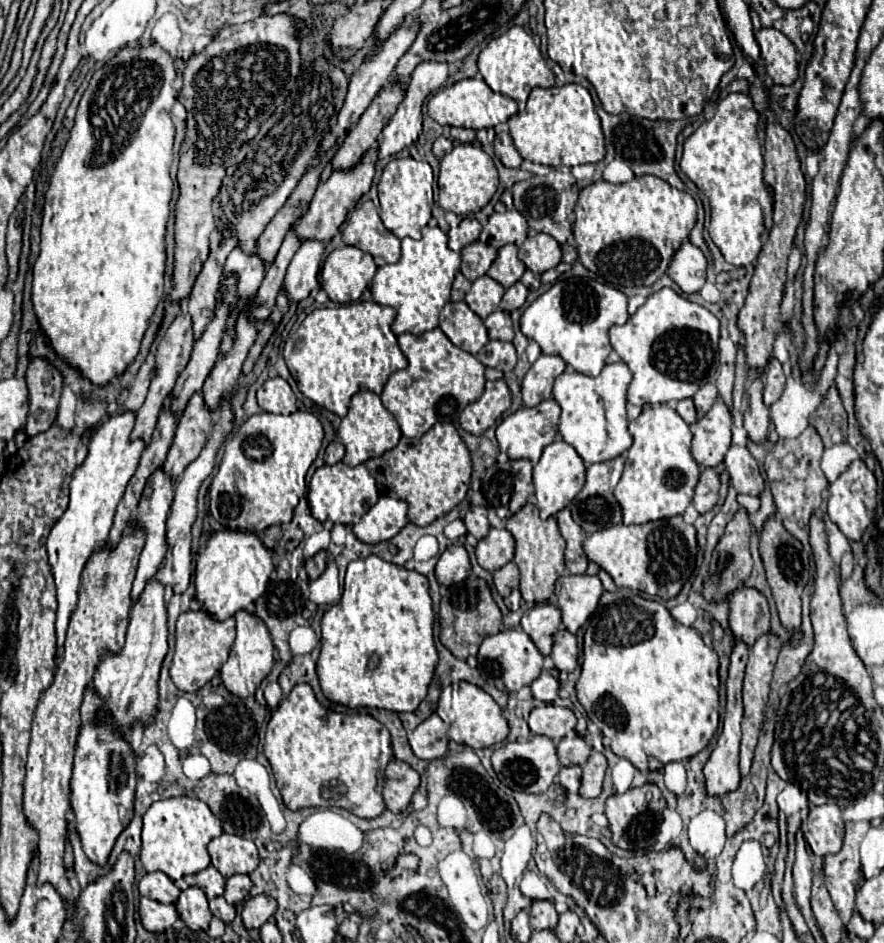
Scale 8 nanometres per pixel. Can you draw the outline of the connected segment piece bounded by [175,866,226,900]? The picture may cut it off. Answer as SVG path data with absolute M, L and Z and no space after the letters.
M208 866L206 870L202 870L198 874L192 874L192 876L185 876L176 881L175 884L181 891L191 886L198 886L200 890L204 890L208 900L212 900L212 898L224 894L226 878L214 866Z

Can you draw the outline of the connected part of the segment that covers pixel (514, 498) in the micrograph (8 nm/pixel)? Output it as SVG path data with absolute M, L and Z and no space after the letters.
M528 460L496 464L482 476L482 496L486 506L494 510L500 520L514 516L532 494L532 464Z

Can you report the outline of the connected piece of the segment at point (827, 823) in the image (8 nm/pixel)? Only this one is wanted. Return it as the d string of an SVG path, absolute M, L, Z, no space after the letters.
M836 804L814 806L808 816L806 840L816 856L836 854L844 838L844 820Z

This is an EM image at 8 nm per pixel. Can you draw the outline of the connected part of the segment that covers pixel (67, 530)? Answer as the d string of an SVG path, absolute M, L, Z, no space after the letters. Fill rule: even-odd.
M122 412L118 416L108 418L100 428L96 428L88 442L88 456L80 468L74 470L70 482L70 504L62 518L52 526L48 534L48 558L52 576L56 582L56 598L58 598L58 612L56 612L56 666L62 662L62 646L70 622L70 614L74 606L78 606L78 594L82 584L82 570L86 562L106 546L108 532L116 514L116 506L122 500L126 490L126 482L134 476L138 468L138 458L142 456L144 442L136 440L130 442L130 434L134 428L134 414Z

